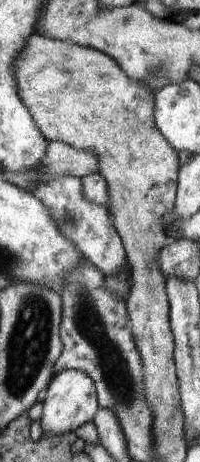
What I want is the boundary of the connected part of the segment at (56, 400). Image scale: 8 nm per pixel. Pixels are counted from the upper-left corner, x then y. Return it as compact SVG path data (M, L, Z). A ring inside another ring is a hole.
M66 370L56 373L47 385L46 399L43 401L39 419L41 431L48 435L64 435L74 432L81 425L91 422L99 410L94 382L82 370Z

